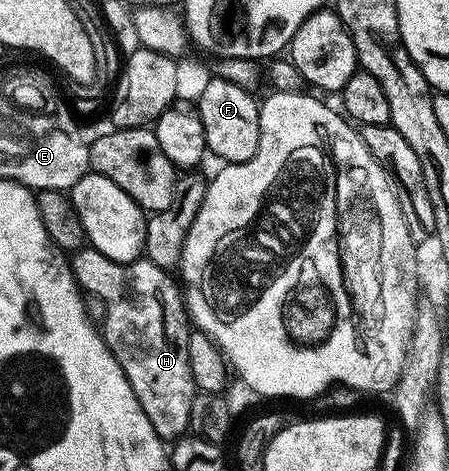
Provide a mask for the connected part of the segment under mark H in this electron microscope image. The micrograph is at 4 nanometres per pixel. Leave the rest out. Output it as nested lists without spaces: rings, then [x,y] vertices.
[[[90,245],[74,252],[69,262],[80,288],[88,296],[96,295],[107,306],[103,327],[101,323],[101,334],[113,357],[117,357],[129,385],[133,385],[133,393],[137,401],[141,401],[141,409],[145,409],[145,417],[149,417],[159,438],[174,441],[186,436],[191,426],[191,410],[197,394],[189,365],[189,341],[193,331],[189,326],[184,292],[178,282],[175,284],[171,280],[172,272],[168,268],[153,265],[153,261],[146,257],[134,259],[132,263],[118,263]]]

